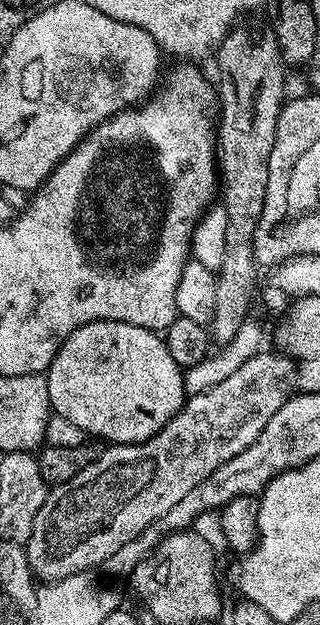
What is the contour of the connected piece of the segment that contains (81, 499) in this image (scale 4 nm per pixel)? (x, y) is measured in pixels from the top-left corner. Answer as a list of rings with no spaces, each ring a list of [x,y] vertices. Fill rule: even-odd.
[[[277,350],[257,352],[252,358],[248,358],[248,362],[244,362],[244,366],[240,366],[240,370],[236,370],[236,374],[224,378],[224,382],[216,382],[216,386],[212,386],[208,390],[193,393],[182,405],[181,412],[176,413],[151,440],[145,440],[143,444],[116,444],[107,447],[107,452],[99,451],[98,457],[88,466],[84,466],[84,470],[80,470],[80,474],[76,474],[76,478],[63,484],[55,484],[47,491],[44,506],[40,506],[40,514],[36,514],[32,534],[24,545],[26,558],[30,563],[30,571],[39,581],[53,582],[68,578],[77,572],[84,572],[87,568],[101,566],[108,557],[116,554],[116,550],[120,550],[120,546],[128,546],[128,542],[132,542],[132,538],[136,538],[145,528],[151,528],[152,525],[157,524],[164,514],[168,514],[168,510],[172,510],[172,506],[176,506],[176,502],[180,502],[180,498],[184,498],[184,494],[188,494],[188,490],[192,490],[194,486],[200,486],[200,482],[204,482],[204,478],[212,475],[220,466],[224,466],[224,462],[228,462],[228,458],[236,458],[236,454],[248,450],[248,446],[252,446],[252,442],[256,442],[256,438],[260,438],[260,430],[264,430],[264,426],[268,426],[268,418],[272,418],[272,414],[276,414],[276,410],[280,410],[280,406],[287,400],[288,393],[291,391],[289,388],[292,388],[291,381],[295,379],[295,376],[296,364],[289,356]]]

